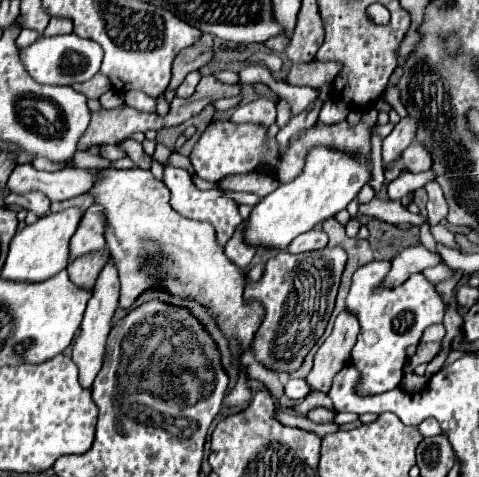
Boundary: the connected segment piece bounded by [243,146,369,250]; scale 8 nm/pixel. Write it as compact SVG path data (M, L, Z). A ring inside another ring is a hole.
M325 146L313 148L307 154L303 174L299 174L289 184L279 184L275 192L271 192L259 204L253 206L251 216L245 220L243 226L243 240L255 248L285 250L299 234L313 230L315 224L333 218L337 212L341 212L357 196L357 192L367 180L367 160L359 160Z

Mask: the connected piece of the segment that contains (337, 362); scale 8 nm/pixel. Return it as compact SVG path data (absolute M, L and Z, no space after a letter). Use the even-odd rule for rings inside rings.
M343 310L333 324L331 336L321 344L321 348L315 354L313 368L307 376L307 384L311 386L311 390L329 390L335 372L339 372L339 368L343 368L343 364L349 362L349 354L357 342L357 334L357 318L351 312Z

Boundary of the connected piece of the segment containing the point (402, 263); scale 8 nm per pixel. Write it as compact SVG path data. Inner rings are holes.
M411 246L409 250L405 248L391 260L391 272L387 274L385 284L403 284L403 280L413 272L423 272L427 266L437 266L441 262L443 258L439 256L439 252L429 252L425 246Z

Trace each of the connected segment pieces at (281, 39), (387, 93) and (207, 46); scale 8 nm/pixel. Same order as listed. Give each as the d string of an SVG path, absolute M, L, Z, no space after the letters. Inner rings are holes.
M282 35L268 39L264 45L274 52L285 52L289 42L290 39Z
M388 84L383 93L385 101L399 114L401 118L408 116L408 112L400 99L397 85Z
M203 34L193 46L181 50L173 64L173 78L171 78L169 90L175 90L191 70L199 70L201 66L205 66L211 60L211 56L213 56L213 36L211 34Z

